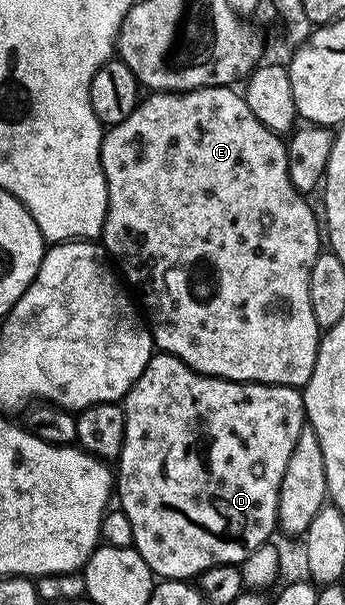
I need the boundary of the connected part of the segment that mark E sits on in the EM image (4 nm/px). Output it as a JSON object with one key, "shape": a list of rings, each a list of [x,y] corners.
{"shape":[[[213,85],[183,93],[154,91],[146,95],[150,97],[143,96],[139,100],[138,106],[132,115],[128,115],[128,119],[124,119],[124,123],[111,125],[105,130],[102,138],[102,170],[106,176],[108,203],[100,241],[116,265],[118,260],[117,268],[120,273],[122,268],[123,273],[121,276],[126,276],[138,288],[142,296],[140,305],[148,318],[150,334],[161,352],[171,353],[206,377],[222,377],[226,381],[244,381],[256,385],[304,387],[314,370],[320,340],[316,315],[312,315],[312,295],[308,295],[308,275],[312,275],[312,263],[316,263],[323,248],[324,237],[320,232],[319,218],[318,221],[314,218],[314,209],[306,202],[309,200],[298,193],[296,187],[292,187],[292,179],[288,179],[287,142],[264,127],[256,115],[252,115],[252,107],[248,107],[245,96],[236,90],[228,85]]]}

